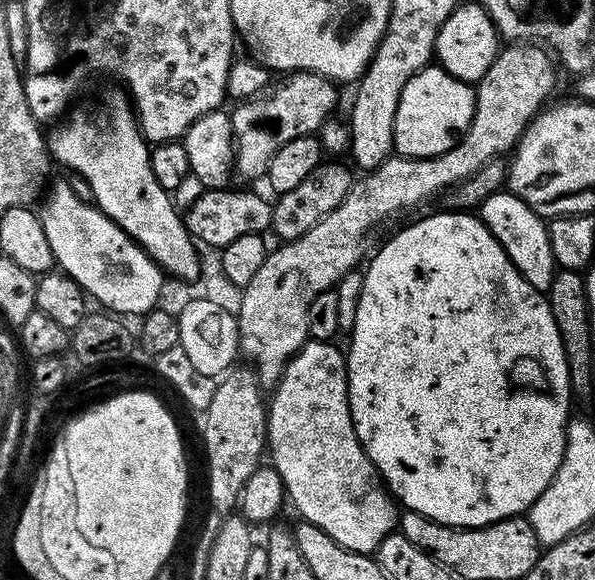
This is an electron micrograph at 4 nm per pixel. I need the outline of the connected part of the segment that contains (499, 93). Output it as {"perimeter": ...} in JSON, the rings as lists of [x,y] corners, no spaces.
{"perimeter":[[[513,42],[498,51],[487,74],[483,74],[483,78],[475,85],[475,114],[471,118],[471,126],[467,126],[461,141],[451,150],[431,158],[411,158],[396,154],[390,156],[377,168],[366,171],[362,180],[354,179],[349,193],[338,208],[331,210],[317,225],[311,226],[301,237],[284,241],[279,246],[282,248],[274,247],[270,251],[255,278],[251,278],[251,282],[247,282],[247,286],[241,289],[242,306],[236,315],[240,355],[250,360],[248,363],[255,369],[261,386],[273,386],[280,380],[289,359],[309,339],[307,314],[311,311],[311,302],[315,302],[315,297],[319,294],[336,289],[337,283],[354,271],[361,259],[366,259],[365,243],[368,242],[369,235],[388,216],[397,216],[408,208],[417,208],[432,196],[440,197],[446,190],[455,188],[474,176],[487,162],[504,157],[516,149],[533,117],[546,107],[545,99],[552,94],[553,83],[557,80],[558,69],[554,57],[544,47],[541,49],[536,46],[541,47],[533,42]]]}

